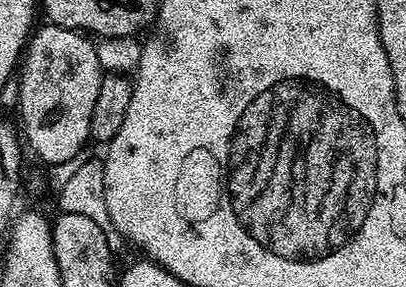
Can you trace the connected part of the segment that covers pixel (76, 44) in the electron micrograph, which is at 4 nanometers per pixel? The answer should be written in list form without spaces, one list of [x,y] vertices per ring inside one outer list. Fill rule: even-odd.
[[[46,22],[44,26],[41,28],[38,26],[28,36],[23,58],[19,63],[21,81],[19,85],[19,112],[21,111],[22,123],[20,126],[23,128],[23,139],[28,150],[30,147],[43,162],[47,163],[46,165],[54,165],[69,161],[86,150],[85,143],[90,142],[91,109],[95,109],[95,97],[99,97],[99,85],[103,72],[92,38],[86,37],[80,31],[57,27],[54,23]]]

